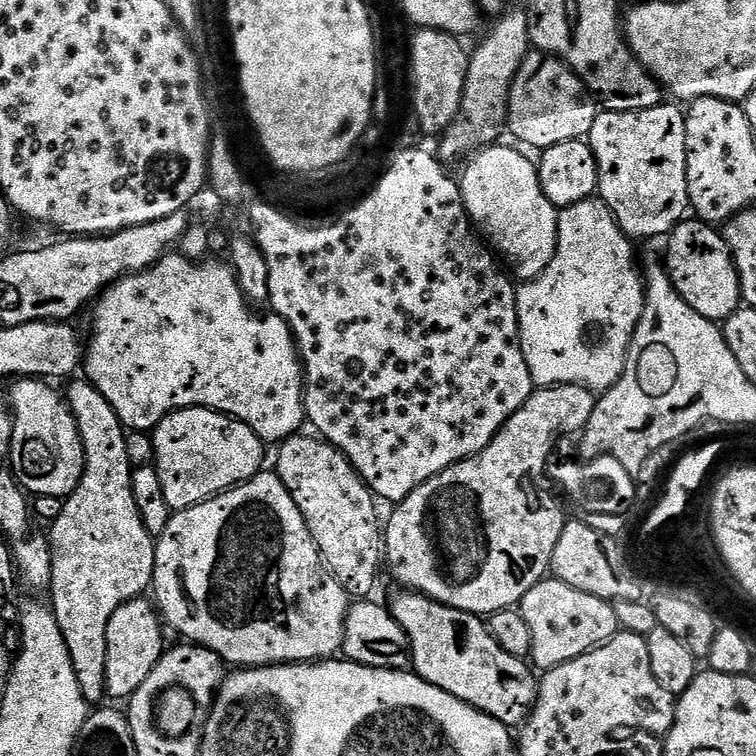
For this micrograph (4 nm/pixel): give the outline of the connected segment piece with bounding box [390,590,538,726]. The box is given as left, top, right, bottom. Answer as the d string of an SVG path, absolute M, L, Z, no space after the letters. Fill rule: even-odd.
M400 590L390 603L390 611L398 626L408 636L410 664L416 675L438 686L438 690L446 690L446 694L454 694L454 698L474 706L487 716L493 716L498 722L509 726L523 725L532 713L532 707L536 705L537 673L525 661L514 658L514 654L506 654L506 650L494 642L487 623L481 617L440 604L411 590Z

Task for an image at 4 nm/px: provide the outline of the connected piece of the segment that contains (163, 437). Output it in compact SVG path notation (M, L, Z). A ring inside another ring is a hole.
M177 408L169 416L162 418L156 428L151 429L151 436L152 452L156 455L154 467L162 482L162 494L166 494L166 502L173 512L193 508L203 500L211 500L221 492L244 484L265 467L266 445L258 438L258 434L254 434L254 430L250 430L250 426L242 421L224 412L215 412L213 408Z

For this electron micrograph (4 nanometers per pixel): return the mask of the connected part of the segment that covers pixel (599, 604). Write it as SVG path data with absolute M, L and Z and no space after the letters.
M555 578L539 580L520 601L518 610L526 618L526 626L530 626L531 663L540 670L570 662L621 631L615 607L609 601L574 590L574 586Z

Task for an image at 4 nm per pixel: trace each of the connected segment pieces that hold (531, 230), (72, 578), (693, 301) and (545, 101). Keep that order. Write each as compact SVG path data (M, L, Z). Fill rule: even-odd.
M497 142L479 149L467 161L469 164L465 166L464 173L459 173L458 183L464 199L464 208L468 212L468 219L478 229L479 235L501 257L504 255L512 263L510 272L517 281L527 282L538 279L546 270L546 266L550 266L550 262L556 253L560 217L557 208L550 202L550 198L544 196L542 182L540 181L540 169L534 163L533 157L531 160L530 157L523 156L519 152L521 149L516 148L507 148L504 142Z
M73 379L66 391L66 399L72 413L76 419L76 425L80 431L80 441L84 447L84 479L81 480L80 485L74 489L72 493L64 500L64 509L62 514L58 514L58 518L51 521L50 528L50 543L52 546L52 586L50 589L50 607L52 613L56 615L58 626L62 630L62 638L66 638L66 650L70 650L70 662L74 666L74 674L80 683L82 694L88 699L89 705L99 705L100 699L105 699L106 693L104 687L106 686L106 626L110 622L110 618L114 614L114 610L118 610L118 606L122 606L128 600L135 600L143 597L149 591L152 575L154 574L154 558L156 557L156 546L154 538L146 530L146 526L142 522L142 518L138 514L138 506L134 506L134 490L132 489L132 470L134 461L128 457L128 440L126 429L120 423L118 414L110 406L110 402L106 402L106 398L102 398L102 394L98 391L91 382L87 379L81 380Z
M688 218L676 225L667 237L668 276L674 282L678 294L702 318L723 322L742 307L740 279L732 261L732 251L726 246L723 235L713 225L699 219Z
M540 50L529 51L514 78L508 99L506 128L521 140L521 145L529 144L535 150L543 150L558 146L558 142L585 139L597 115L598 104L592 93L559 55L545 54Z

